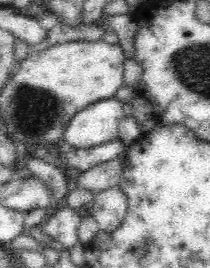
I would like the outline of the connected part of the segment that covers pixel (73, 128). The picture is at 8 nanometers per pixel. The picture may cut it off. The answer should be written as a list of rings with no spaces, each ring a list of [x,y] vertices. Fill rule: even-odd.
[[[115,97],[92,103],[67,123],[63,141],[74,149],[87,149],[119,138],[124,103]]]

